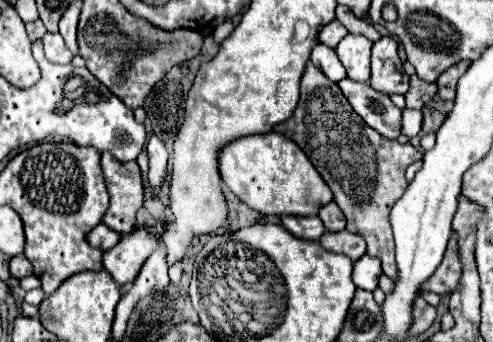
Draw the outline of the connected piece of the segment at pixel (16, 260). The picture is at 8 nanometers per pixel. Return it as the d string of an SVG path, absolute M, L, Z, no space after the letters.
M19 254L19 256L13 256L11 258L9 272L15 278L23 278L23 276L31 276L33 274L33 268L31 268L31 262L23 254Z

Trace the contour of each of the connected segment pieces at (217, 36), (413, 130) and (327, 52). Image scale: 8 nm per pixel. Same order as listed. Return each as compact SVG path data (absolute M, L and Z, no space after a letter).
M225 20L221 26L217 26L215 30L213 30L213 40L215 40L215 44L221 44L225 38L229 38L231 36L231 32L233 32L233 24L231 24L231 20Z
M403 110L403 126L401 126L401 134L405 136L417 136L421 130L421 122L423 122L423 114L421 110Z
M317 44L311 52L311 62L331 80L331 82L339 82L343 80L347 74L345 74L345 68L343 64L339 62L337 58L337 52L325 44Z

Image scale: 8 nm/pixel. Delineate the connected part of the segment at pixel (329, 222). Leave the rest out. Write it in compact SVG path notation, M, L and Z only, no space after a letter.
M329 202L325 208L319 210L319 218L323 220L325 228L329 232L339 232L345 230L345 216L341 212L341 208L335 202Z

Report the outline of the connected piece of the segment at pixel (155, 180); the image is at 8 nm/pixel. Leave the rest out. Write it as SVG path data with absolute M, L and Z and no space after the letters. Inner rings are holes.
M153 134L147 142L147 152L149 152L149 174L147 174L147 182L149 182L149 190L153 194L159 194L161 184L167 176L167 160L169 154L163 146L163 142Z

